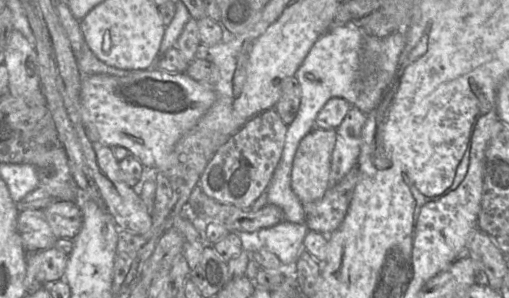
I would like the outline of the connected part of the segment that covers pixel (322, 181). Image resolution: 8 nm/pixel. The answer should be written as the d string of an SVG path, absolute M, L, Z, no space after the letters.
M314 128L299 143L291 175L291 187L303 205L321 199L329 188L336 130Z

